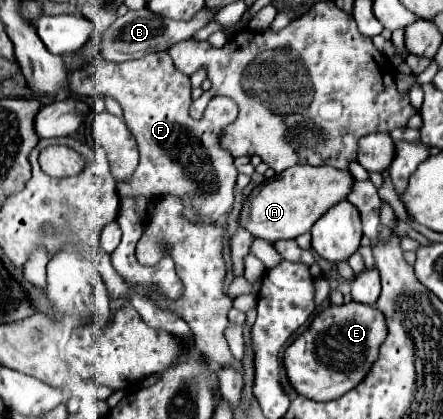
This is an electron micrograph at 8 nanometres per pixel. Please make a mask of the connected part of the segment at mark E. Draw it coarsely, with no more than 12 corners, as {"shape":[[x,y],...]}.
{"shape":[[328,306],[284,352],[300,396],[344,396],[386,334],[374,306]]}

